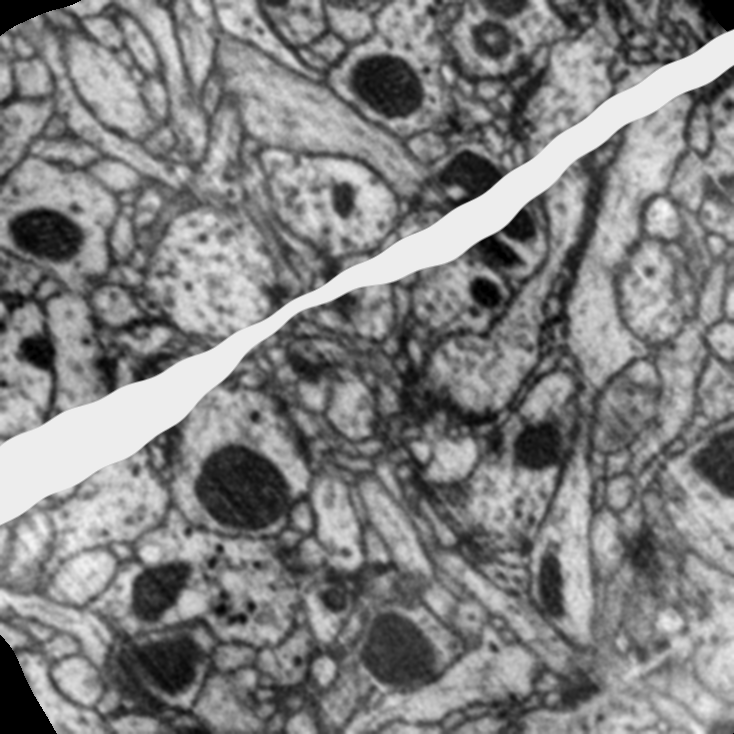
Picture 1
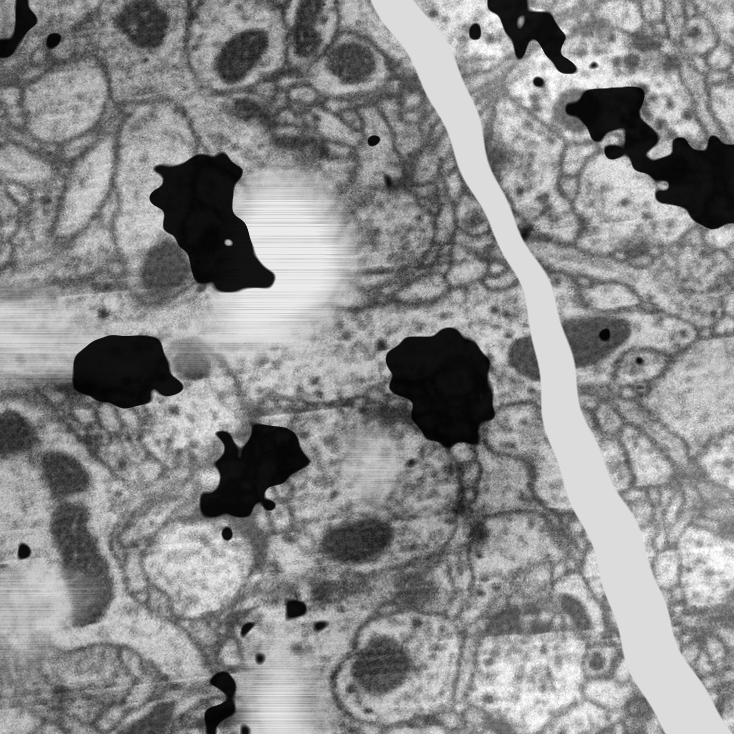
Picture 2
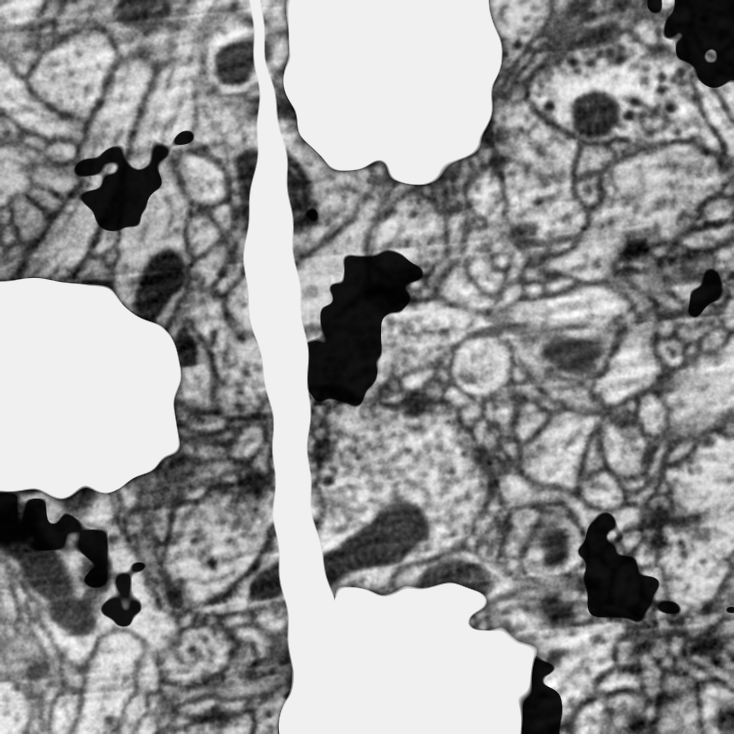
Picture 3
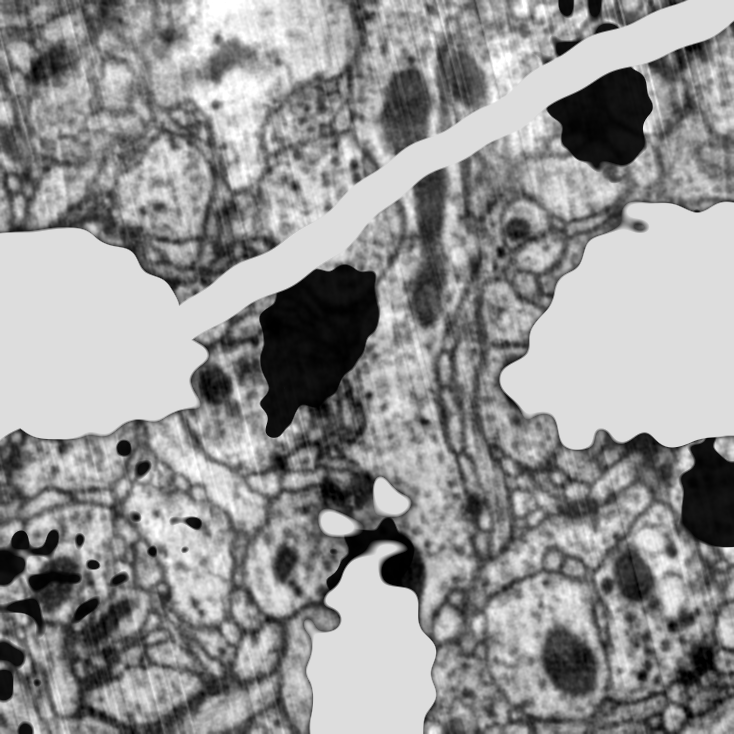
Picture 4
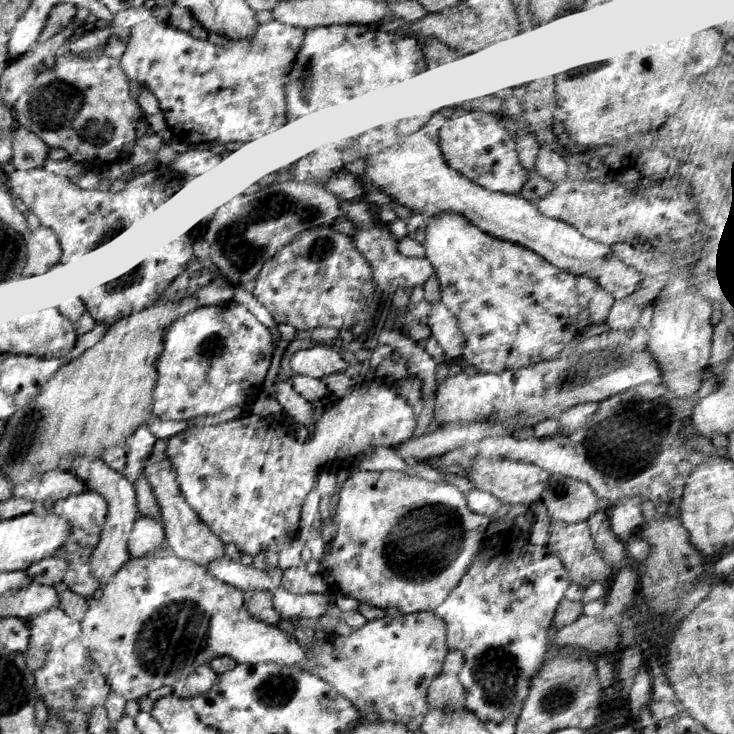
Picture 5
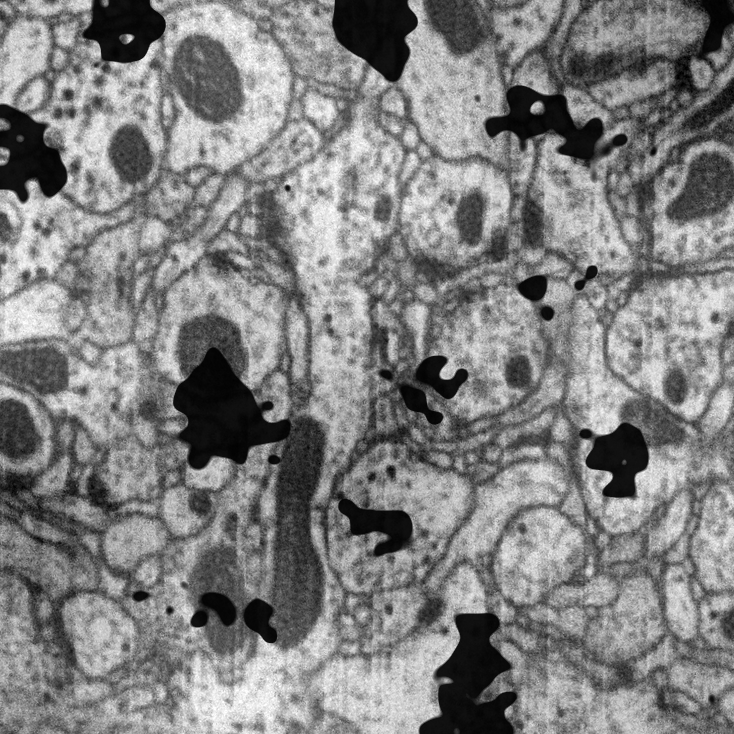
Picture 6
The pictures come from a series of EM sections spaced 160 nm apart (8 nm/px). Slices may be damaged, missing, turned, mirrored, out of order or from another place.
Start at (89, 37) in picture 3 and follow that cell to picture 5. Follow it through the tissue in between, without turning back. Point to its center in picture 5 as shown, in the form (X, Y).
(716, 507)

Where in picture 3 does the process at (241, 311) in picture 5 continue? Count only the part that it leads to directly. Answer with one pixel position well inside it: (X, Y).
(605, 490)

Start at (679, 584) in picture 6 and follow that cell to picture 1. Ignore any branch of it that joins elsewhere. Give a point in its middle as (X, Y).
(726, 340)

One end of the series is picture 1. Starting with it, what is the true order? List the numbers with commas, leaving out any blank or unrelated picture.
1, 5, 6, 4, 2, 3

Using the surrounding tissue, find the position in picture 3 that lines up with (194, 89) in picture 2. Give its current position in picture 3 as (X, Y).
(200, 84)

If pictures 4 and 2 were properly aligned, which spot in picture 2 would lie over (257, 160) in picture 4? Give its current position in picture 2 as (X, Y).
(156, 476)

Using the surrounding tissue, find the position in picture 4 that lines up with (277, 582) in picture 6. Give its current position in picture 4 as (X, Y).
(425, 130)

